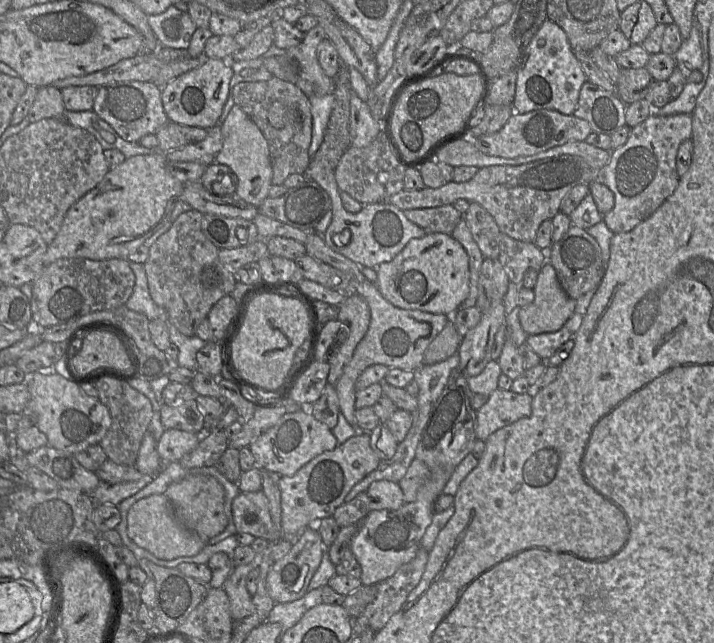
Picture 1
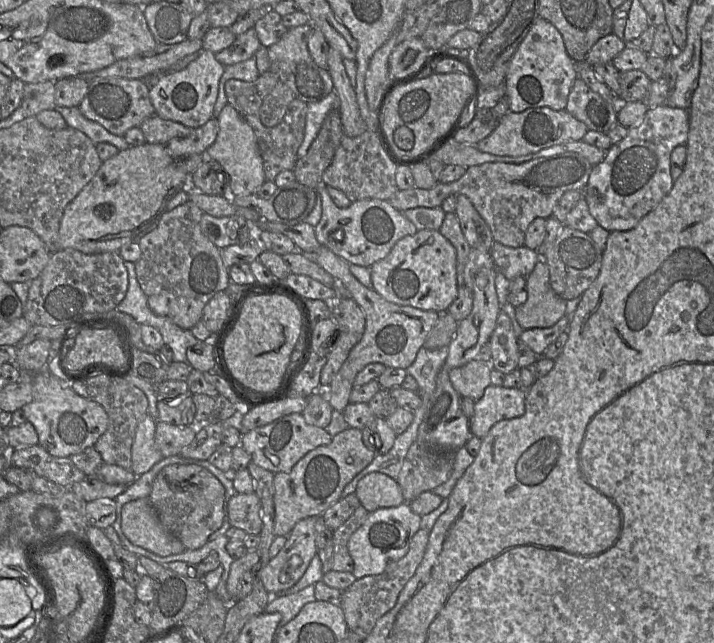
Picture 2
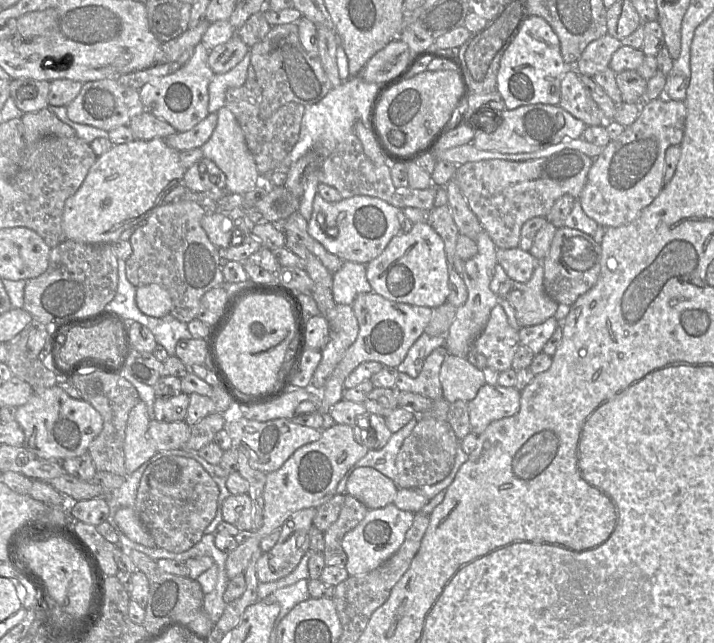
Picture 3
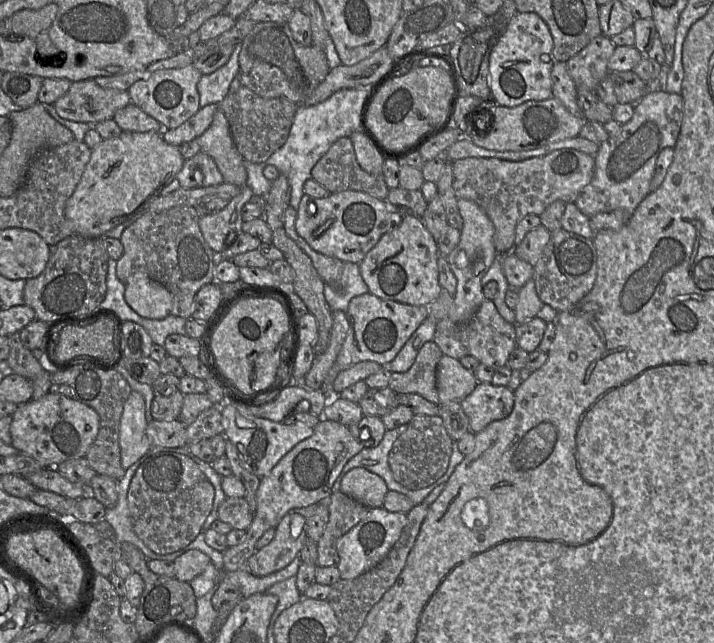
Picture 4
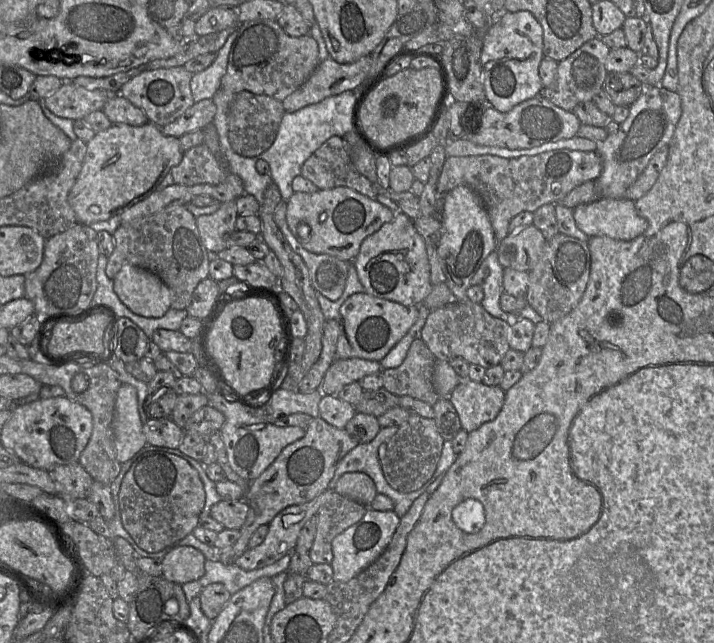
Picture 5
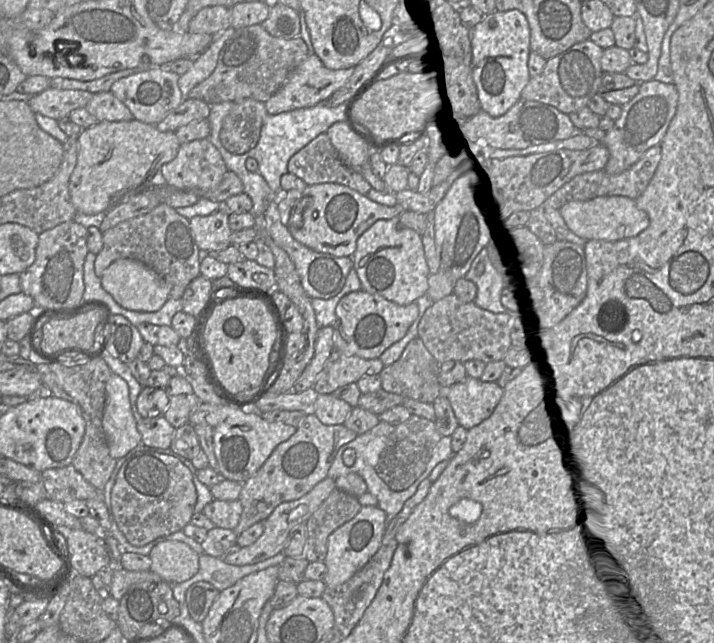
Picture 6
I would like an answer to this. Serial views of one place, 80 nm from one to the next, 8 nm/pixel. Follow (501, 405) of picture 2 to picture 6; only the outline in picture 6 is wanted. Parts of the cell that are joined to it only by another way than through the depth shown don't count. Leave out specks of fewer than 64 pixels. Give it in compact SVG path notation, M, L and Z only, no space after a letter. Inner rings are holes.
M469 376L444 390L459 426L467 430L492 415L503 392L496 382L481 382Z

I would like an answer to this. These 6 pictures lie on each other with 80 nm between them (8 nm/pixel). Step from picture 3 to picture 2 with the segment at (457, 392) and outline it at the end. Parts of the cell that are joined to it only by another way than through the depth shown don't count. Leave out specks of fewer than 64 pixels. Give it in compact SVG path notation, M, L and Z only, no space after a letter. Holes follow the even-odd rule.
M471 360L467 364L449 371L449 379L462 398L478 401L485 389L491 385L491 363Z

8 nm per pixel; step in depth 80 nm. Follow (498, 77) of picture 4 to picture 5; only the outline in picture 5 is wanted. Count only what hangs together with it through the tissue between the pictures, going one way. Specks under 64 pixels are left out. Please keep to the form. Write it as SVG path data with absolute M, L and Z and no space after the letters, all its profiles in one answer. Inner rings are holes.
M529 11L503 12L498 22L487 30L480 56L486 99L492 107L499 112L507 112L519 103L540 95L544 87L539 66L544 57L543 29L537 19Z

